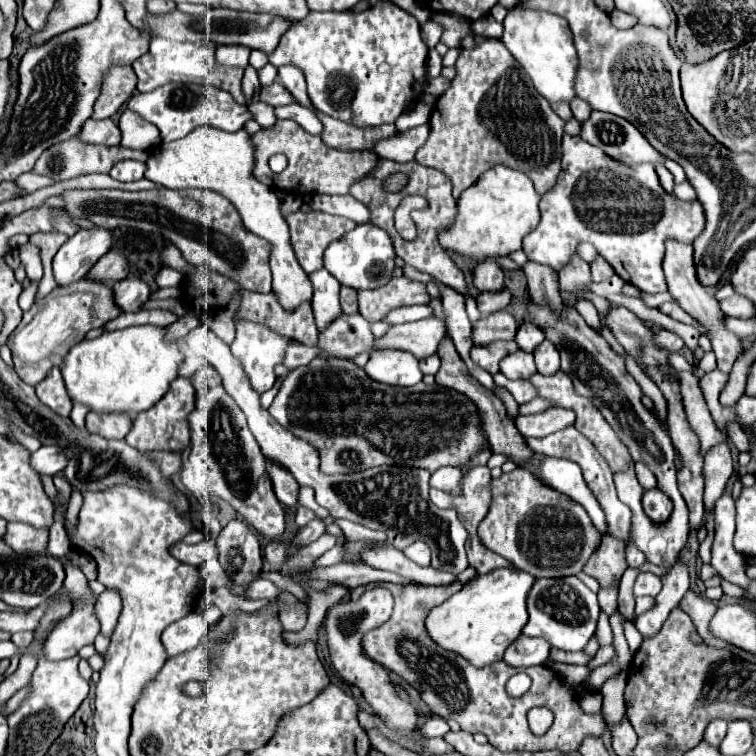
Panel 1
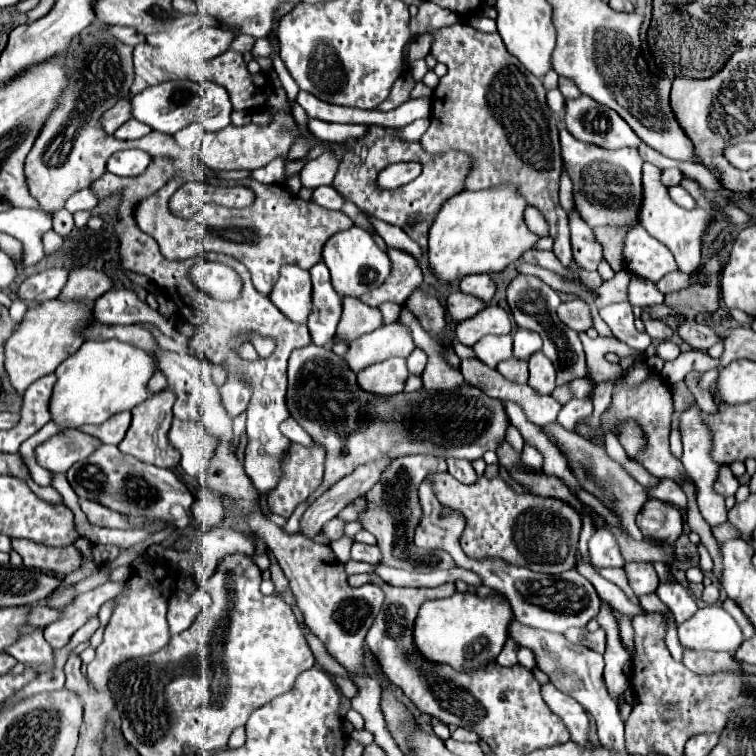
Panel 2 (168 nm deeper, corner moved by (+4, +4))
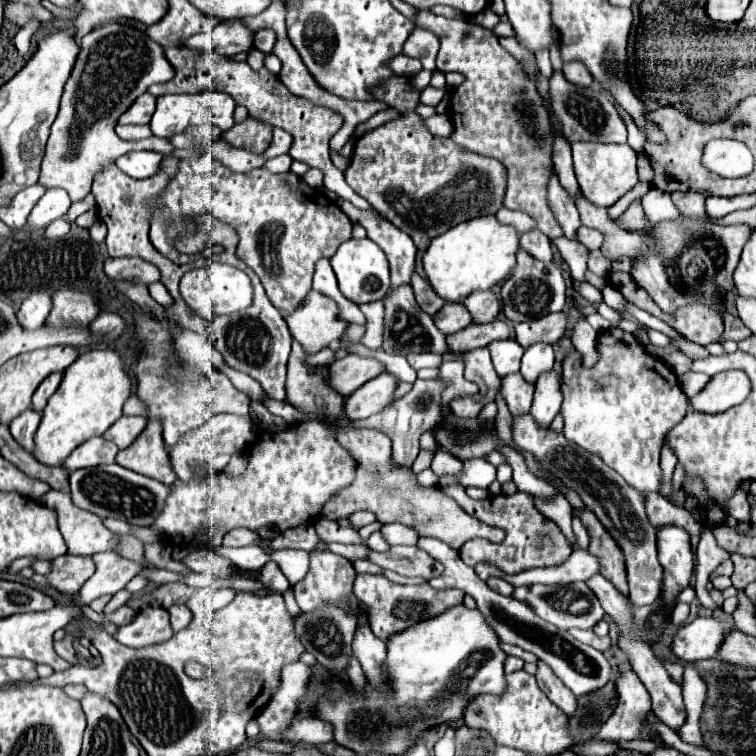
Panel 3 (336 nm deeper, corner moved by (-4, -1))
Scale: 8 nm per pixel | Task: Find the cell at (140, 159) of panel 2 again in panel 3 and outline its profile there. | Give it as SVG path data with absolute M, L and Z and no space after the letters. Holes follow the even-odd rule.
M136 151L120 157L120 171L132 179L146 179L158 173L162 155L156 151Z

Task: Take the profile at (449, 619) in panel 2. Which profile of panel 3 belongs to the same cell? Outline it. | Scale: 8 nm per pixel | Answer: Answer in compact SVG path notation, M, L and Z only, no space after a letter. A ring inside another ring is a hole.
M456 605L432 619L412 625L404 633L398 633L396 637L392 637L392 641L388 641L386 645L388 645L388 659L386 659L388 679L384 681L382 691L392 689L394 695L390 701L384 699L384 693L374 693L374 689L366 685L366 691L368 691L366 701L360 699L356 691L350 689L350 691L344 691L340 699L328 699L328 703L326 699L320 701L316 711L318 717L334 725L334 741L348 749L354 749L354 753L358 755L366 755L368 751L378 751L384 755L402 755L402 749L406 749L406 741L410 741L414 733L422 733L424 729L440 723L460 721L462 709L466 707L466 701L470 701L470 697L476 697L480 693L500 695L502 689L506 687L506 679L504 679L506 653L500 647L500 639L496 631L490 627L484 615L480 615L478 609Z

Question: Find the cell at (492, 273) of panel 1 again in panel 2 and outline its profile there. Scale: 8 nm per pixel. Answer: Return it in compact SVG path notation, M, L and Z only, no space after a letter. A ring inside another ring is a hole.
M478 274L478 276L464 276L460 280L460 290L476 296L478 300L482 300L484 304L488 304L496 292L496 284L490 280L490 276L486 274Z

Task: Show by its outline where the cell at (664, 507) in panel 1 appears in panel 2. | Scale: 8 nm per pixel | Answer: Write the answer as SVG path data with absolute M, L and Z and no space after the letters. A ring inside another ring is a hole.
M650 498L642 506L636 522L638 522L638 528L642 530L644 538L658 540L662 544L674 544L678 540L678 536L682 534L680 516L682 514L676 506Z

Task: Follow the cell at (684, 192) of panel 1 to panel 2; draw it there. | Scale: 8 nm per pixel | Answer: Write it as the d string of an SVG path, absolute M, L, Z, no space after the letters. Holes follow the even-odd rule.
M672 186L672 188L668 188L668 194L670 194L670 198L672 198L678 206L682 206L682 208L686 208L686 210L692 210L692 208L696 206L694 198L692 198L682 186Z

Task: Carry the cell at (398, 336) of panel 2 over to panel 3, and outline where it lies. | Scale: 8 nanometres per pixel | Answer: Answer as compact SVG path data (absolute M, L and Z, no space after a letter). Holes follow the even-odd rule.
M348 355L330 365L330 385L344 397L352 395L362 383L384 373L386 367L374 357Z

